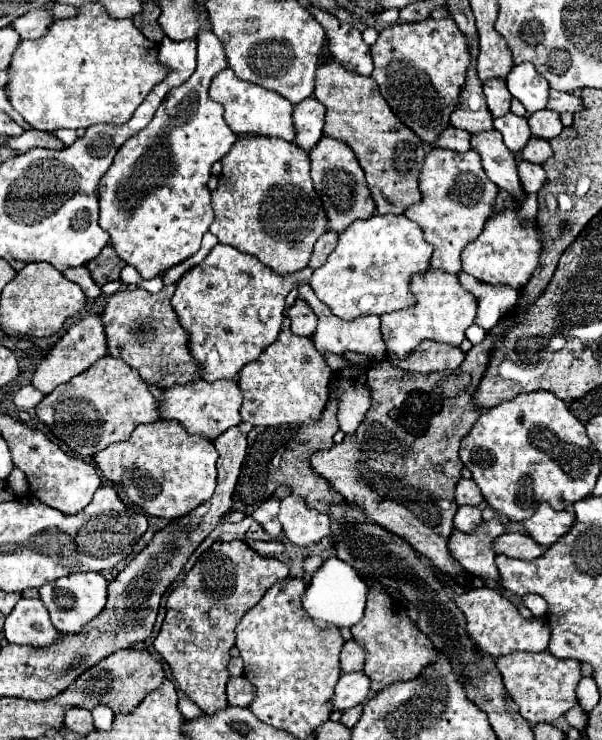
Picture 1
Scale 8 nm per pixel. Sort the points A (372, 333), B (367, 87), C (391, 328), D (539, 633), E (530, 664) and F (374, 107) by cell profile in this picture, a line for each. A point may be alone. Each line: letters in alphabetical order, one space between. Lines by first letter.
A
B F
C
D
E

